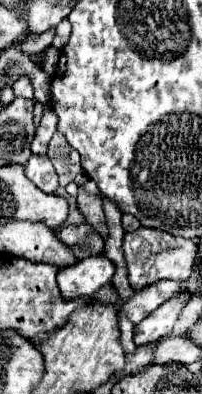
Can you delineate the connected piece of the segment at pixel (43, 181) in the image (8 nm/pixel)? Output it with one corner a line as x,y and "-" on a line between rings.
31,155
25,165
25,175
45,193
55,193
57,189
57,173
53,171
53,163
49,163
47,155

